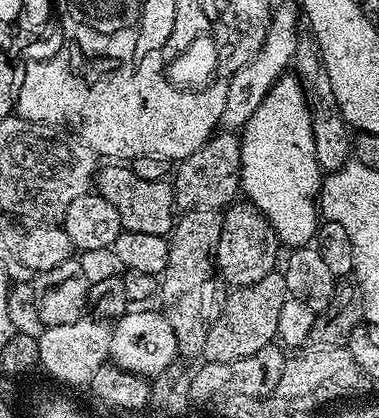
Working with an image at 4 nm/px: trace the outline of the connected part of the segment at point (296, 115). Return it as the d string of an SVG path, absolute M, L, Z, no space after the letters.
M285 74L274 82L266 98L262 98L258 110L254 110L254 114L250 114L250 118L244 123L239 137L240 186L247 203L254 205L274 226L281 245L289 249L307 245L315 237L318 227L318 197L322 173L314 154L314 130L308 109L308 96L304 93L301 77Z

